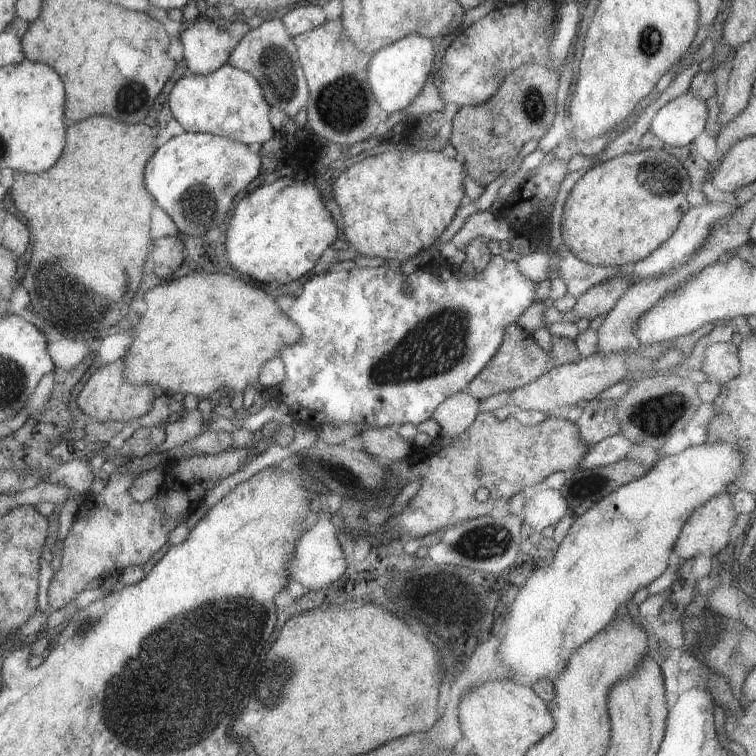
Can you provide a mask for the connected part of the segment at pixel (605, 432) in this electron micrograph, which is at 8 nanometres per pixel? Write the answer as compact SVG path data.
M592 400L582 408L581 416L574 422L578 438L585 444L595 444L606 437L618 435L618 425L614 418L617 400Z

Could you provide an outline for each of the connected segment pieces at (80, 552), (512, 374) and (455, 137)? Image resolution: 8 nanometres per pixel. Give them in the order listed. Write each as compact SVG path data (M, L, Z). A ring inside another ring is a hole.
M251 447L229 448L217 455L200 455L193 456L189 459L176 460L177 464L173 466L173 476L177 476L177 488L163 489L160 485L159 491L155 493L149 500L145 502L135 502L130 494L129 488L133 484L133 480L141 474L132 474L124 472L122 469L115 468L111 474L103 490L99 494L93 495L86 492L78 505L75 516L67 535L63 539L62 558L58 571L54 571L48 585L48 606L52 612L59 608L63 608L65 604L76 598L77 594L82 590L89 589L91 580L101 578L105 574L109 576L119 576L121 570L131 566L142 566L151 558L151 556L167 542L167 534L172 531L175 526L179 526L179 516L187 513L191 514L193 507L199 505L205 497L205 492L209 491L213 486L217 485L221 479L227 475L235 473L244 465L241 464Z
M511 324L504 333L500 348L493 357L485 364L485 367L469 382L465 391L478 402L501 392L508 392L518 387L526 386L536 380L541 374L549 372L551 368L566 363L577 363L580 360L574 341L561 336L552 336L550 350L542 350L525 330Z
M538 63L521 64L518 68L505 74L494 96L479 105L464 105L458 108L451 118L452 132L448 143L457 151L457 156L464 158L468 176L481 187L488 186L506 170L508 165L516 159L522 146L530 140L539 140L552 126L556 112L556 91L559 74L546 65Z

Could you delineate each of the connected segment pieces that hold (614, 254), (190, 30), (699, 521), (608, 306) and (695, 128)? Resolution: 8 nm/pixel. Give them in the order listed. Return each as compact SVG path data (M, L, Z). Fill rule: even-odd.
M662 148L657 151L652 149L640 149L634 154L623 154L622 156L608 159L607 161L598 162L593 165L590 170L584 171L582 175L583 176L575 182L569 194L567 194L561 214L561 238L566 248L578 260L591 265L627 265L646 258L673 235L673 232L678 228L683 214L690 208L686 200L686 193L690 189L688 173L685 168L683 168L681 162L679 163L676 158L664 152Z
M194 18L195 22L189 22L183 26L180 34L180 44L182 45L182 58L191 74L207 75L221 66L228 63L230 53L239 42L239 36L244 36L248 32L249 26L246 24L235 24L231 22L216 22L208 18Z
M718 493L696 507L683 524L682 530L673 544L672 552L685 560L693 559L695 555L713 557L723 550L729 539L729 529L734 526L738 515L732 506L731 499L731 495L727 493Z
M616 277L583 292L583 295L576 299L572 308L575 313L575 322L583 318L591 321L595 317L611 311L629 284L630 281L626 277Z
M684 93L655 112L648 130L664 145L683 147L703 132L707 112L702 99Z

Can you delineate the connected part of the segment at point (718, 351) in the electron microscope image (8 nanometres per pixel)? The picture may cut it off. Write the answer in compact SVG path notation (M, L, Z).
M728 343L711 344L703 352L700 372L709 384L723 385L732 380L740 370L737 348Z

